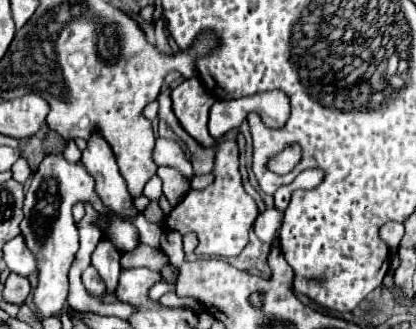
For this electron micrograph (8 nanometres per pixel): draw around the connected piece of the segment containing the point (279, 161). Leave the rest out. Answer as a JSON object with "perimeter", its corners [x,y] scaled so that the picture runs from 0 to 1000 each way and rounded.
{"perimeter":[[[695,438],[671,468],[661,468],[661,474],[647,480],[642,511],[651,523],[680,535],[680,529],[695,529],[719,492],[724,492],[724,444],[719,438]]]}

